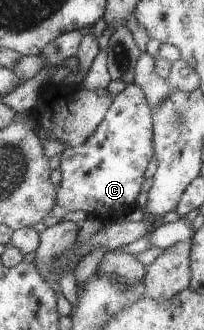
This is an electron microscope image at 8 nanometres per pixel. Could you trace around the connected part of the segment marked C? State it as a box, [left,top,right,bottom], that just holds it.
[44,83,154,227]

